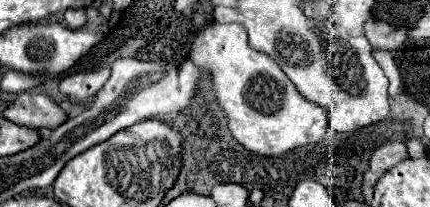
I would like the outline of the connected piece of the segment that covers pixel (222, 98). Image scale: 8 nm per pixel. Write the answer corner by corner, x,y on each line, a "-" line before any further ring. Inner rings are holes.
211,22
193,40
189,58
211,76
213,96
225,112
231,136
251,152
263,156
283,154
299,146
317,144
327,132
327,112
319,104
303,100
271,56
251,50
241,24

